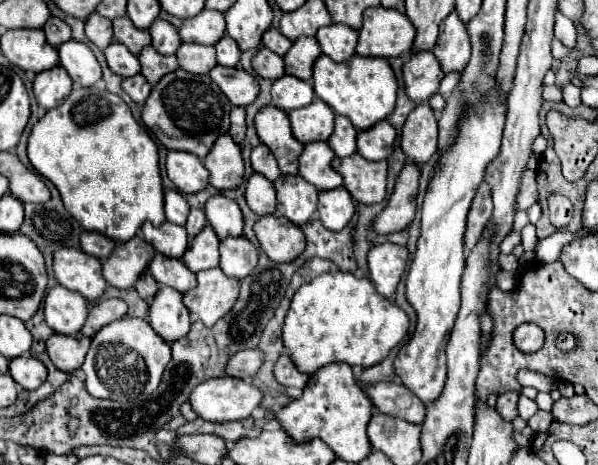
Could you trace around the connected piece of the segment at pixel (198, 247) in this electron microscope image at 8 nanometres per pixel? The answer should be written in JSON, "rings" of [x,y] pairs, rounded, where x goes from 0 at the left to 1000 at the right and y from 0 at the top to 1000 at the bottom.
{"rings":[[[349,482],[323,512],[306,559],[319,585],[336,585],[366,572],[366,512]]]}

